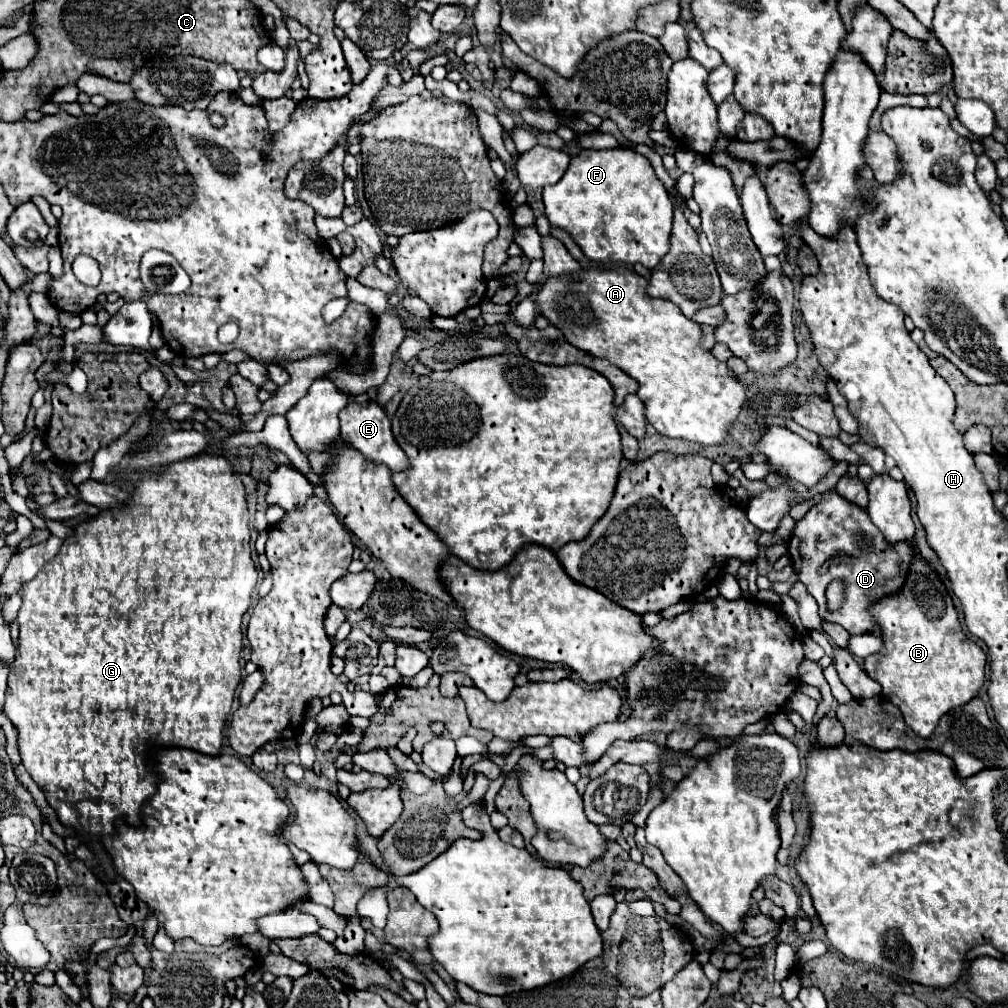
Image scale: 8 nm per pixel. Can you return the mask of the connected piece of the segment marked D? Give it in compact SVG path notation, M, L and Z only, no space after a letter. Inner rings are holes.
M831 489L823 493L821 501L815 503L803 515L803 519L795 521L795 529L789 541L789 557L799 581L805 583L807 591L815 597L821 619L845 627L849 635L863 635L873 629L873 617L869 613L869 607L879 601L879 597L891 595L895 593L895 589L899 589L899 585L903 585L913 553L911 543L907 541L887 545L883 533L879 533L879 529L871 525L867 511L839 497L839 493ZM839 553L845 553L847 559L841 563L831 563L831 559ZM821 565L829 565L825 575L817 573ZM833 579L839 579L845 585L845 597L839 611L827 609L825 591Z

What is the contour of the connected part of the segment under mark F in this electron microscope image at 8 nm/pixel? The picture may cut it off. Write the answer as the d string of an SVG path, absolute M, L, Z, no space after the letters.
M623 147L579 151L571 157L561 181L543 189L543 203L551 225L569 231L595 263L641 263L653 269L667 253L673 203L649 159L637 151Z

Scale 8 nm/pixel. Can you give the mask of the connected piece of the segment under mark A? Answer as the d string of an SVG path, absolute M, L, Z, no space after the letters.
M591 267L573 275L545 277L535 289L535 305L539 315L547 317L553 327L561 329L573 347L611 361L639 383L637 395L645 403L645 419L661 435L681 437L703 445L719 445L725 441L727 431L735 423L735 415L739 415L745 401L743 383L733 377L725 363L699 347L701 327L683 317L679 307L671 305L671 301L649 297L647 281L633 269Z

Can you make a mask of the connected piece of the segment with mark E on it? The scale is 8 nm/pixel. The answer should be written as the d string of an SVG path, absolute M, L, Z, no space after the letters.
M349 403L341 413L341 439L349 445L353 445L357 451L361 451L367 459L385 463L391 471L405 471L409 467L407 455L401 451L401 447L395 443L393 433L391 433L391 421L385 415L385 411L375 403Z

